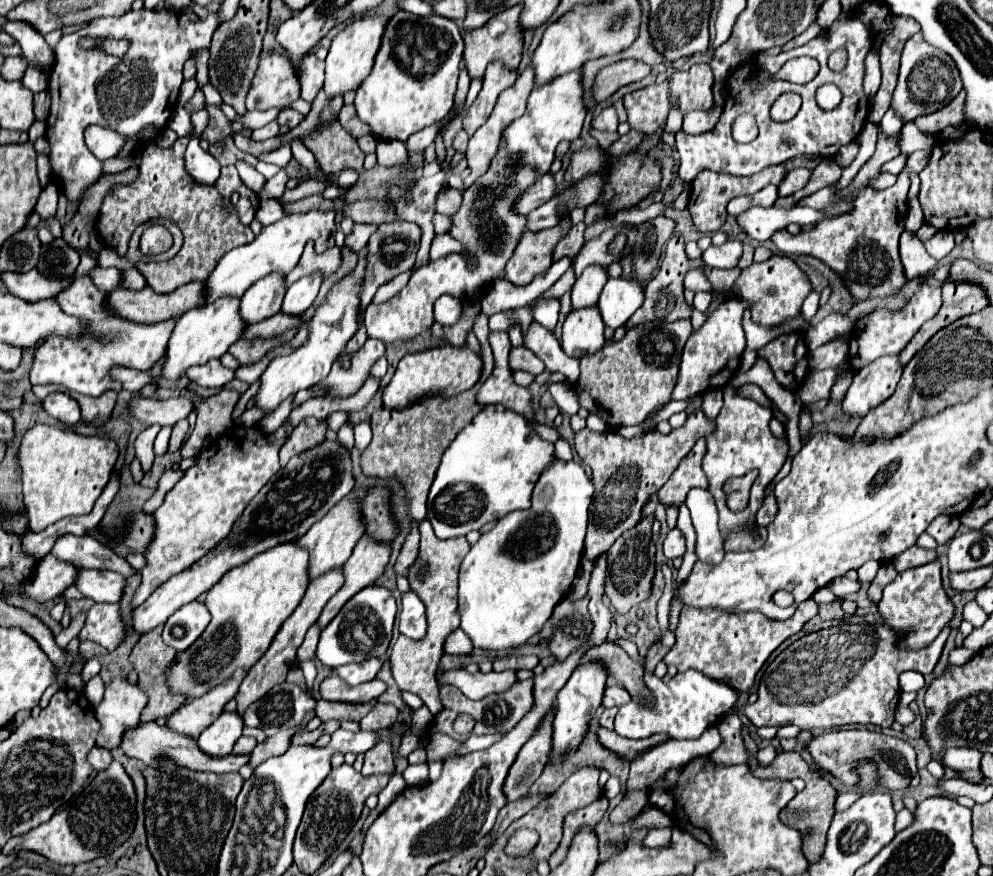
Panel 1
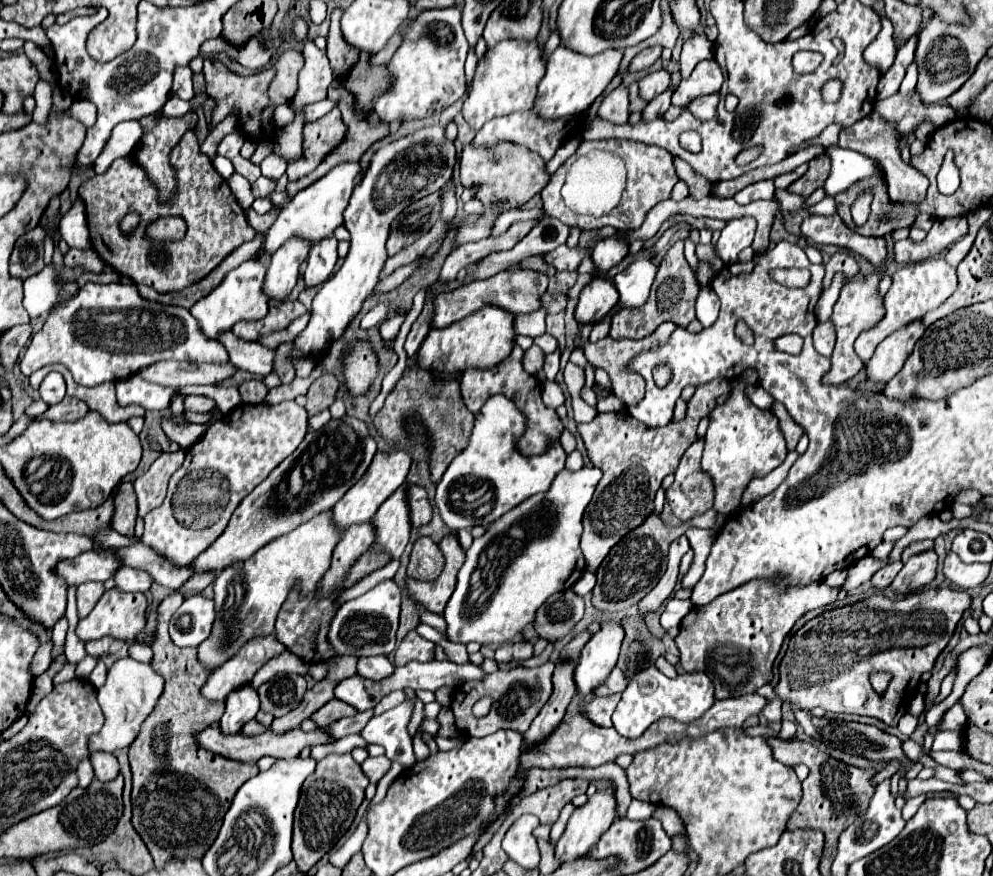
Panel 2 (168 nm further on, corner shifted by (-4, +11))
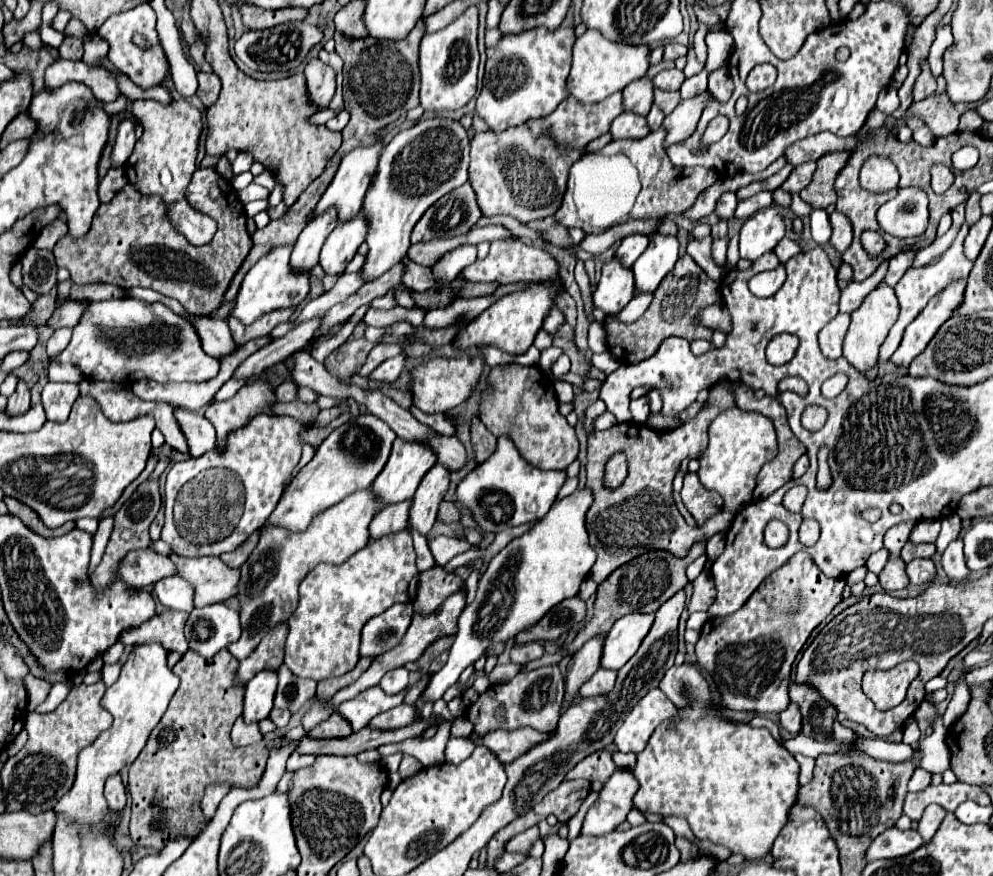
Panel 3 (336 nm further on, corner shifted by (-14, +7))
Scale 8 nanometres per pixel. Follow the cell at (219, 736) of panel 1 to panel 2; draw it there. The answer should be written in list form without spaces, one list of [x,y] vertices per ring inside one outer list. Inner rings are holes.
[[[243,685],[231,691],[225,699],[225,713],[221,717],[221,731],[235,735],[241,731],[245,721],[251,721],[259,711],[259,695],[251,685]]]

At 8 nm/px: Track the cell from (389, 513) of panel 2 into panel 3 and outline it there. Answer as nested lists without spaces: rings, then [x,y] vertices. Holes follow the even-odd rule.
[[[433,465],[421,479],[409,509],[409,531],[419,531],[427,535],[435,523],[439,501],[449,487],[449,469],[443,465]]]

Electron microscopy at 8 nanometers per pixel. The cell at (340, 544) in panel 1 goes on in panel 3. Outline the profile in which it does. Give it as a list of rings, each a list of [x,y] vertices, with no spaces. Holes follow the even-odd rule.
[[[397,437],[387,465],[371,485],[373,495],[383,505],[411,499],[419,481],[435,465],[435,461],[437,457],[427,445]]]

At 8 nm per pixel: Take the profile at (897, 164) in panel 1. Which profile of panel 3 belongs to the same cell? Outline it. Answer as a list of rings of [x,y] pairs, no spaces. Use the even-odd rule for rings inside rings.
[[[815,209],[811,213],[811,235],[813,235],[813,241],[817,245],[823,245],[829,241],[831,227],[829,227],[829,219],[827,219],[825,209]]]

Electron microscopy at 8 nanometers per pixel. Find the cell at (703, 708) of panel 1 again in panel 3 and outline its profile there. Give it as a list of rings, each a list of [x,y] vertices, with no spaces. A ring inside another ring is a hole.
[[[659,687],[651,689],[631,709],[625,723],[617,731],[617,735],[615,735],[617,749],[623,751],[623,753],[627,753],[627,751],[633,751],[633,753],[643,751],[649,737],[653,735],[653,731],[661,723],[673,719],[675,715],[679,715],[679,707],[673,701],[669,701]]]

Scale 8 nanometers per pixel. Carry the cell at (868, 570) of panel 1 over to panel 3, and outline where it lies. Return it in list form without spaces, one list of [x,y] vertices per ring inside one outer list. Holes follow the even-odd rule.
[[[926,519],[926,520],[933,520],[933,521],[921,521],[919,522],[913,529],[908,541],[913,543],[928,543],[928,542],[935,542],[939,532],[941,530],[941,522],[940,520],[935,519]]]

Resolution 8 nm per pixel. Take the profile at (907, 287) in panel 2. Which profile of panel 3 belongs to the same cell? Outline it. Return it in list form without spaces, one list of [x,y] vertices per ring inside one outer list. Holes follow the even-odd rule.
[[[963,223],[963,227],[961,227],[957,239],[953,241],[953,245],[951,245],[937,261],[931,261],[931,263],[925,265],[925,267],[909,269],[909,271],[901,277],[901,281],[895,285],[895,295],[897,295],[897,299],[899,299],[901,313],[899,313],[897,323],[891,327],[887,339],[883,341],[881,349],[879,349],[879,359],[877,359],[879,363],[885,363],[885,361],[893,355],[893,351],[895,351],[895,349],[899,347],[899,343],[901,343],[901,337],[903,337],[905,327],[925,309],[925,305],[929,303],[929,299],[933,299],[935,295],[939,295],[941,291],[945,291],[945,289],[949,287],[949,283],[955,283],[955,281],[959,281],[959,279],[967,279],[967,277],[969,277],[969,273],[971,273],[971,269],[973,269],[973,263],[963,257],[963,239],[965,239],[967,231],[969,231],[969,225]]]

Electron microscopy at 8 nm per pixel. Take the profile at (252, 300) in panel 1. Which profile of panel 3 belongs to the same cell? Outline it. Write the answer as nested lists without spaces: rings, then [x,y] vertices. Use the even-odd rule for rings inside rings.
[[[327,209],[327,213],[309,221],[309,225],[301,231],[293,245],[291,269],[295,273],[307,273],[311,267],[319,263],[319,251],[329,233],[335,229],[335,225],[337,225],[335,209]]]

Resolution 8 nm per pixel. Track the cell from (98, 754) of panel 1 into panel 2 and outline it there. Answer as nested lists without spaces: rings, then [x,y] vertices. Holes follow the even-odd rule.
[[[93,753],[91,763],[95,769],[95,779],[99,781],[113,781],[113,777],[119,775],[119,763],[111,753]]]

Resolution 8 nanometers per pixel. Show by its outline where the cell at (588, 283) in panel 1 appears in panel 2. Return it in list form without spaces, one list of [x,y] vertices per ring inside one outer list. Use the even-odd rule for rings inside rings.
[[[615,235],[615,237],[607,237],[597,243],[593,251],[593,261],[597,269],[607,271],[613,265],[621,263],[627,257],[627,253],[629,253],[629,245],[621,245],[621,241],[617,241],[617,235]]]

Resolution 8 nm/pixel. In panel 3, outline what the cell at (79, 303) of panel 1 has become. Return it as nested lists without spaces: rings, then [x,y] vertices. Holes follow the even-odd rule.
[[[121,297],[111,301],[93,301],[85,309],[79,325],[73,327],[71,343],[53,359],[55,363],[71,363],[81,369],[87,379],[115,381],[133,385],[141,379],[153,379],[157,383],[169,381],[207,381],[219,373],[219,359],[207,355],[201,347],[201,339],[195,327],[181,315],[173,313],[163,303],[145,303],[133,297]]]

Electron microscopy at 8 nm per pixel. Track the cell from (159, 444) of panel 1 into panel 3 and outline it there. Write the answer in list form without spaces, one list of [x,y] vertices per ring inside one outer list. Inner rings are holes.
[[[233,379],[228,380],[215,394],[213,401],[225,401],[233,397],[237,391],[246,383],[244,379]]]

